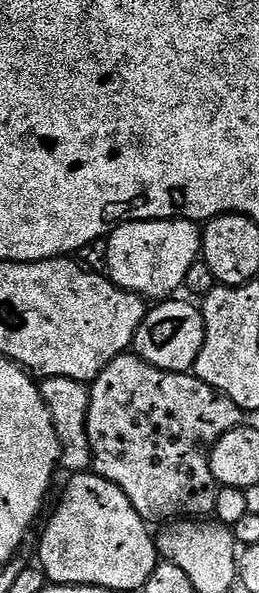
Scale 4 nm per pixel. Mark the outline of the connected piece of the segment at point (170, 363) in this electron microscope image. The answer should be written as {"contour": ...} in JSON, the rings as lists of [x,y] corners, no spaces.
{"contour":[[[164,299],[149,308],[136,332],[134,352],[146,363],[167,373],[192,373],[204,342],[204,314],[190,302],[176,300]]]}

